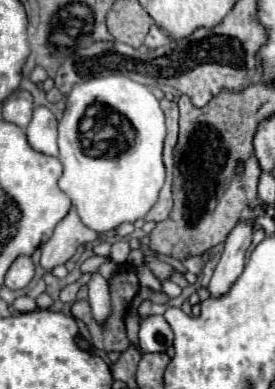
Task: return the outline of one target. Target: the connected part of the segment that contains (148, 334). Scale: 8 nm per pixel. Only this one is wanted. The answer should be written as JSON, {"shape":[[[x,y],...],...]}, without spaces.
{"shape":[[[152,315],[142,319],[140,323],[140,351],[142,353],[156,353],[168,351],[172,345],[174,333],[162,315]]]}

